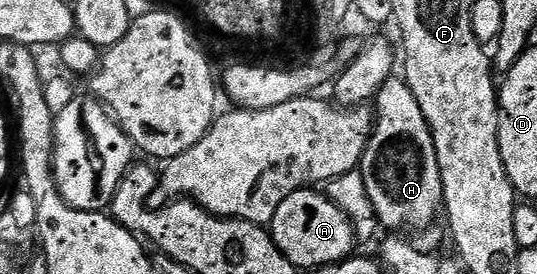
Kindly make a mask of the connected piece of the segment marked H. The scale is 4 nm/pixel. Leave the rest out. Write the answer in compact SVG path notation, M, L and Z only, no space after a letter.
M392 77L385 83L384 86L378 90L376 96L376 104L378 103L378 111L376 107L376 122L374 130L370 133L370 140L368 145L364 149L364 157L360 164L360 172L363 175L364 187L367 189L368 200L372 203L372 209L375 210L377 220L383 228L391 227L391 232L394 233L410 233L406 231L422 231L425 227L430 227L434 223L434 218L439 218L440 212L443 210L444 204L442 202L442 178L440 177L440 161L436 157L436 145L434 144L434 138L430 132L430 126L428 121L424 117L424 113L420 109L420 105L416 101L416 97L412 93L412 89L407 85L405 78Z

